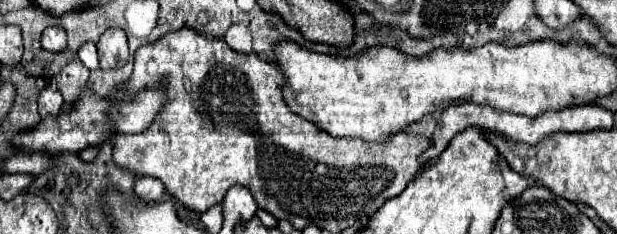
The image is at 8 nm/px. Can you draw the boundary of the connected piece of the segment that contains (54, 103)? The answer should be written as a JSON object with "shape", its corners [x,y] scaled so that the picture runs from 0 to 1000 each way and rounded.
{"shape":[[[75,359],[68,376],[68,393],[62,402],[62,487],[68,504],[75,504],[75,496],[94,496],[100,444],[104,444],[100,402],[94,393],[94,376],[88,359]]]}

